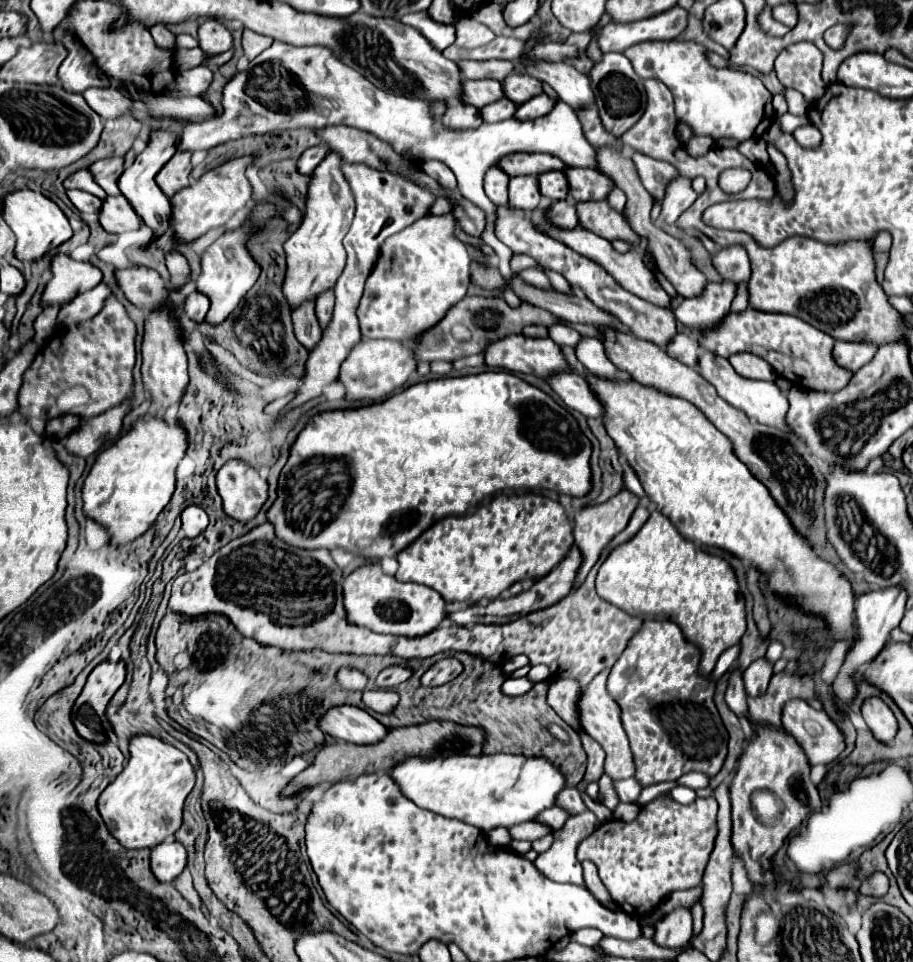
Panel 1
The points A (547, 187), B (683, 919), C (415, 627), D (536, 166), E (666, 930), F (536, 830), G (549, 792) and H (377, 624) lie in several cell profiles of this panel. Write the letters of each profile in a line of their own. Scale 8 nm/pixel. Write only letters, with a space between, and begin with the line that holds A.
A
B E
C H
D
F
G

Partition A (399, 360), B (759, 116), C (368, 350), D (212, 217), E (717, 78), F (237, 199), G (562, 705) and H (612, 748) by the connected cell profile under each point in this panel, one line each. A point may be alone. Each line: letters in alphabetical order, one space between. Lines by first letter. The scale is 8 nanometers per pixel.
A C
B E
D F
G
H

